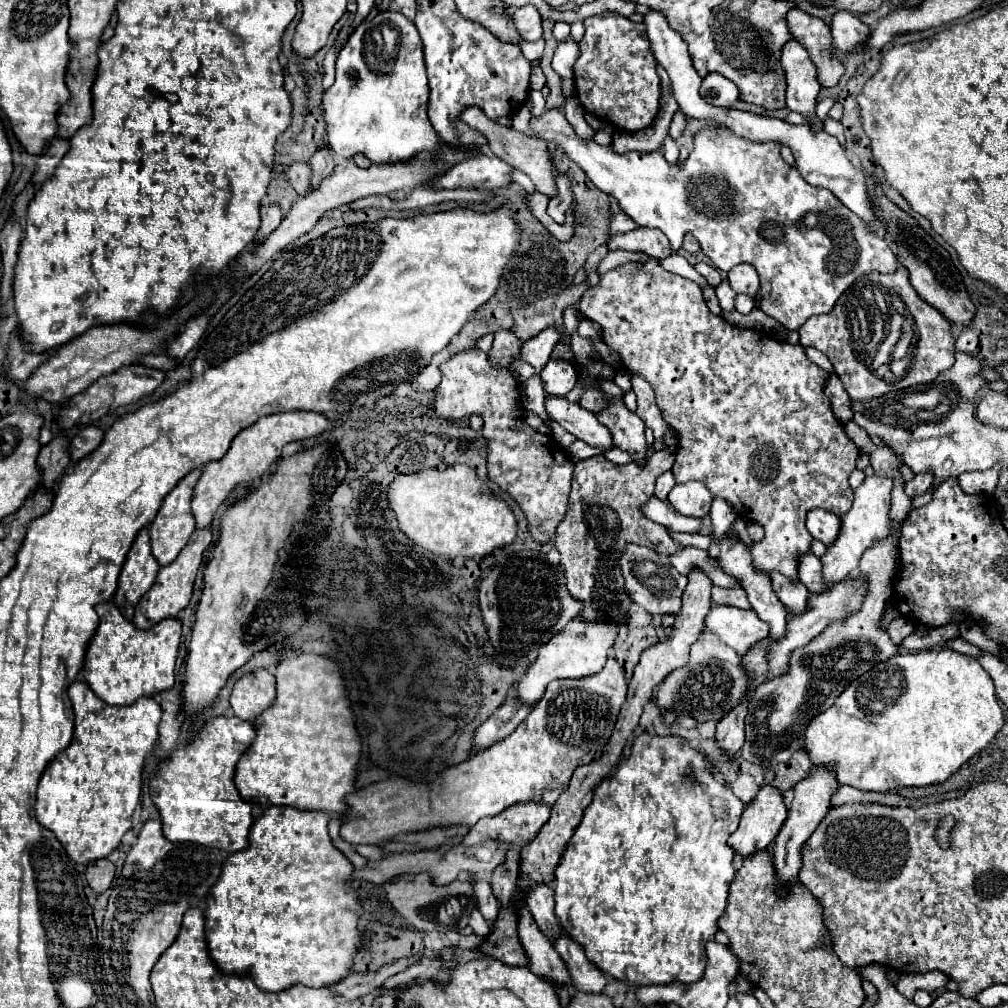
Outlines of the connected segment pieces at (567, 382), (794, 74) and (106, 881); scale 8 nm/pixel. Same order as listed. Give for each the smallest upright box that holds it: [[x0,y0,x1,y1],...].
[[541,361,577,397],[781,39,821,115],[87,859,115,893]]

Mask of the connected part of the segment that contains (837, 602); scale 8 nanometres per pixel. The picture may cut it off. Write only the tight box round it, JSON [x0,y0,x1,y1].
[769,573,867,677]

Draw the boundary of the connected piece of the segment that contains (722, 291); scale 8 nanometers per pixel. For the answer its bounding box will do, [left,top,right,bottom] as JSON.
[715,279,737,311]

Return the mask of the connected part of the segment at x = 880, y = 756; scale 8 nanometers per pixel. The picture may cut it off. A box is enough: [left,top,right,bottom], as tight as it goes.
[805,649,1005,791]

